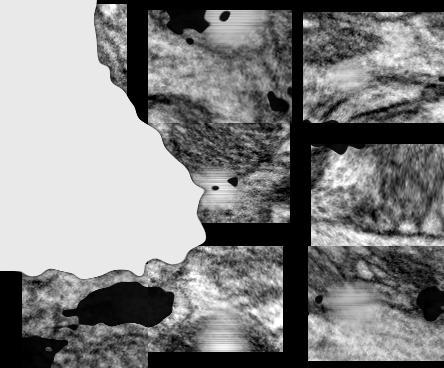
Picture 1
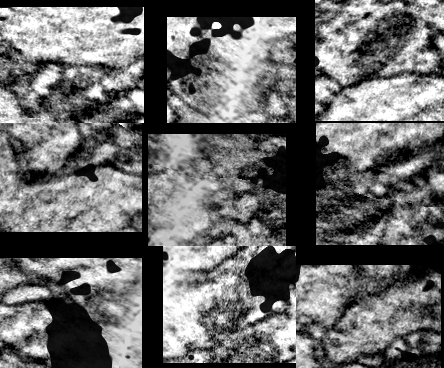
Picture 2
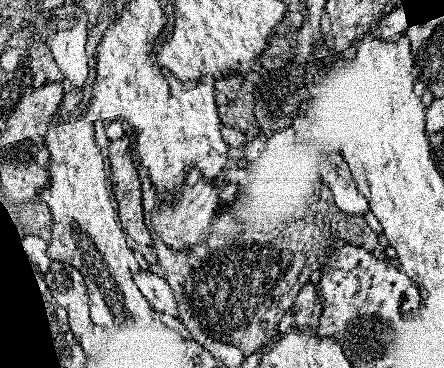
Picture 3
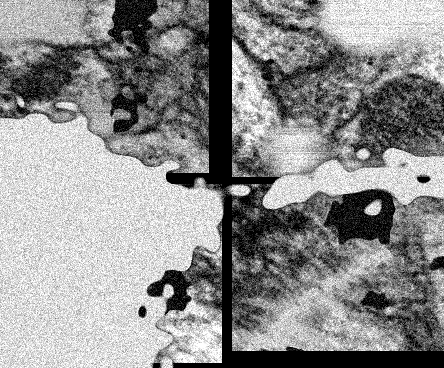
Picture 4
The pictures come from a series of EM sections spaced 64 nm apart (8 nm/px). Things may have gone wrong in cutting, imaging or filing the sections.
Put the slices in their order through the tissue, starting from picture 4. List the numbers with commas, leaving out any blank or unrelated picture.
4, 2, 1, 3

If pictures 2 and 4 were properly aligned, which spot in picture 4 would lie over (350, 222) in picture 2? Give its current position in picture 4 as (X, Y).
(403, 98)

